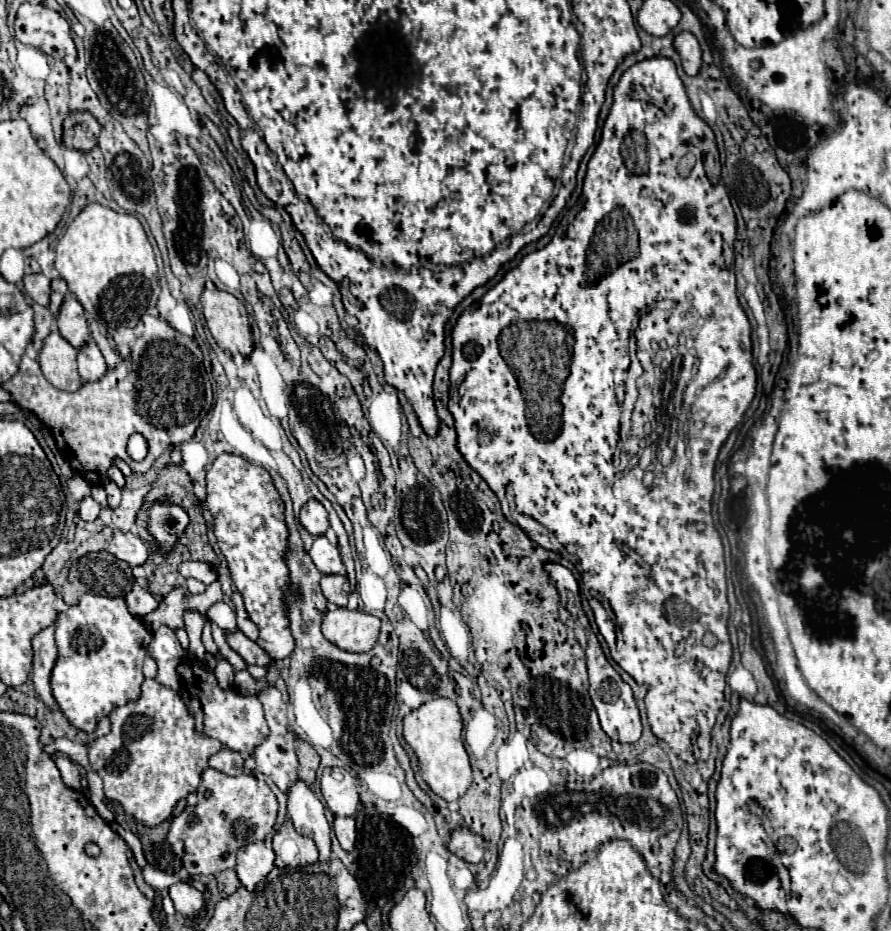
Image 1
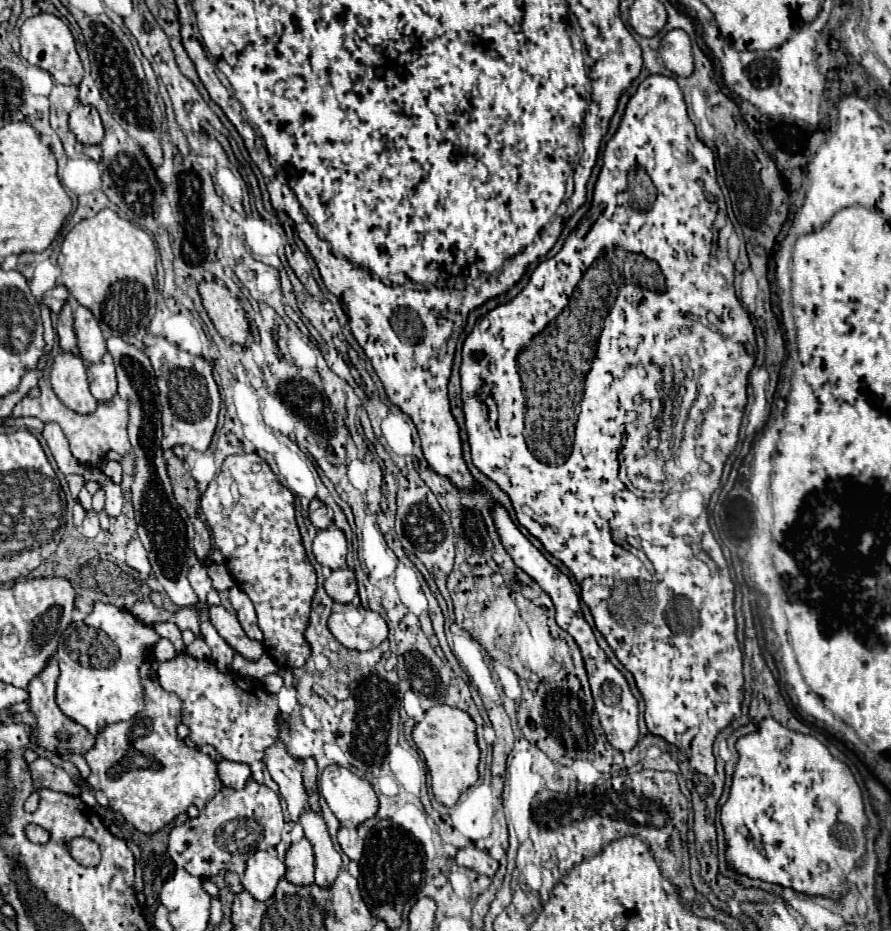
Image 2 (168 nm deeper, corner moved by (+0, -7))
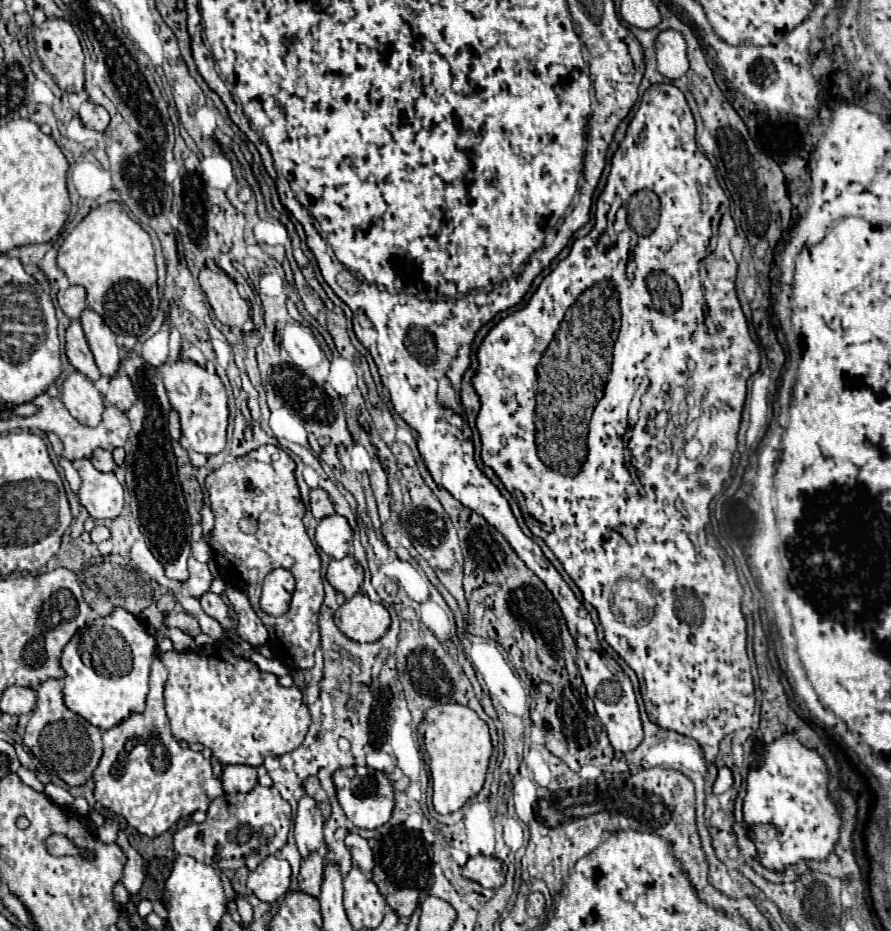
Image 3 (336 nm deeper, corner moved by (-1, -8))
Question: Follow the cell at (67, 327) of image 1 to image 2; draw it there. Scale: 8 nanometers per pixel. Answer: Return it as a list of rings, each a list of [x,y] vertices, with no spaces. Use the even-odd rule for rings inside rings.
[[[82,305],[74,311],[74,331],[76,331],[76,339],[78,339],[80,357],[88,363],[98,363],[106,353],[106,341],[102,339],[98,321]]]

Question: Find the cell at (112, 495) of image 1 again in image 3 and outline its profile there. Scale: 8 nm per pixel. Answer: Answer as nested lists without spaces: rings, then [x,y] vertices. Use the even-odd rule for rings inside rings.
[[[89,458],[75,460],[81,476],[79,500],[91,518],[117,518],[123,508],[123,486],[113,472],[99,472]]]

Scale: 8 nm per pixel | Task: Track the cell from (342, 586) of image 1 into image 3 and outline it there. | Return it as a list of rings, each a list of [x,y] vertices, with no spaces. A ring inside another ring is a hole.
[[[353,556],[331,560],[327,568],[327,580],[337,592],[343,592],[345,598],[351,598],[359,592],[359,586],[363,582],[363,566]]]

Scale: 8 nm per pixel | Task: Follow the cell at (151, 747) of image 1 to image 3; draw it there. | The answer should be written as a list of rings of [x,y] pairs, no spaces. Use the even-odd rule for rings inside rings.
[[[157,658],[151,666],[151,688],[147,694],[147,710],[131,714],[127,720],[103,732],[103,758],[95,770],[95,800],[121,814],[139,834],[155,838],[167,832],[181,816],[209,808],[223,794],[221,780],[211,772],[209,760],[201,752],[183,748],[171,734],[165,714],[163,688],[167,670]]]

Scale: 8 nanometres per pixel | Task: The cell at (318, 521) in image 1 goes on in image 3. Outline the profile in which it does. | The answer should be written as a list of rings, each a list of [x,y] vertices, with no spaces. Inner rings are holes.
[[[313,488],[311,490],[311,512],[317,520],[325,518],[325,516],[331,516],[335,510],[333,510],[333,504],[327,496],[327,492],[323,488]]]

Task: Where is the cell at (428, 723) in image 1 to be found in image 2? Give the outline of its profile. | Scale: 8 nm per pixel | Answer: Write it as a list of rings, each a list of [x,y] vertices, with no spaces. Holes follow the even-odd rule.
[[[436,705],[432,707],[426,717],[414,725],[412,739],[416,747],[422,751],[428,771],[432,791],[438,803],[446,807],[454,807],[458,797],[476,783],[478,779],[478,759],[480,751],[476,745],[476,723],[470,719],[468,713],[454,709],[450,705]]]

